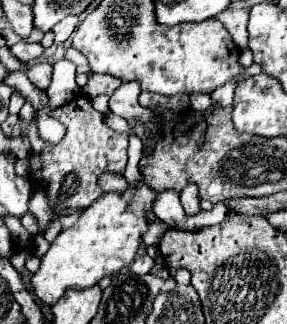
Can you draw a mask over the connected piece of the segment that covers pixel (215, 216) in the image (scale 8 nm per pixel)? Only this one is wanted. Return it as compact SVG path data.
M174 188L160 194L156 202L156 216L164 220L168 226L181 230L194 230L222 222L226 218L226 207L221 202L215 204L211 210L202 210L193 216L186 216Z

